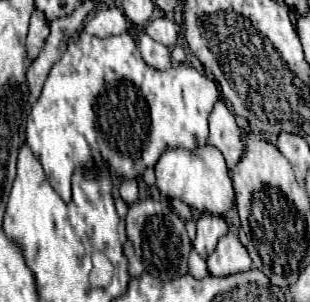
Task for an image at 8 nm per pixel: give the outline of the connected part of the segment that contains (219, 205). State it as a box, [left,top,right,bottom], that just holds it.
[154,145,234,215]

